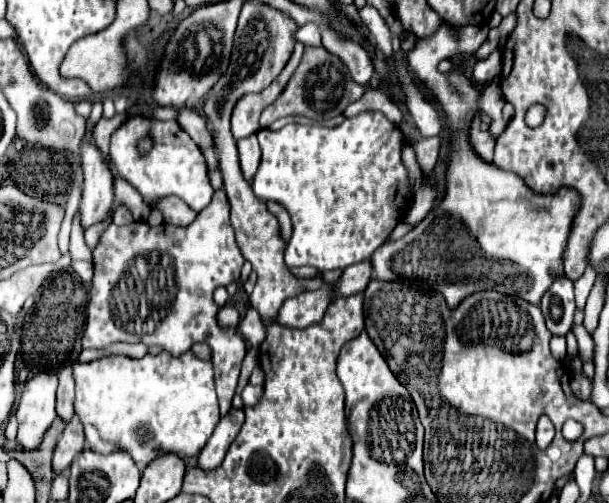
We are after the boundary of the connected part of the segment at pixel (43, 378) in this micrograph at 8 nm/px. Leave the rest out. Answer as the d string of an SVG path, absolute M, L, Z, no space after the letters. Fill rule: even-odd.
M44 371L26 381L22 397L16 407L18 417L18 445L24 449L34 449L40 445L44 431L56 419L56 387L58 375L54 371Z

